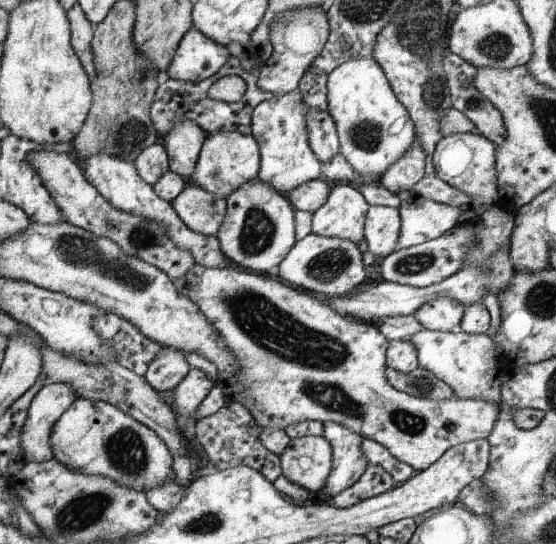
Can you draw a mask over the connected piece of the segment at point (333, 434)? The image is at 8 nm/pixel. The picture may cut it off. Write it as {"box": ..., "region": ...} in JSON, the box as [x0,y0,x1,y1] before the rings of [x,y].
{"box":[320,422,370,499],"region":[[[325,422],[324,436],[334,447],[334,465],[327,486],[320,494],[320,498],[330,499],[343,490],[351,488],[365,474],[370,467],[367,456],[363,454],[363,440],[365,438],[343,424]]]}

